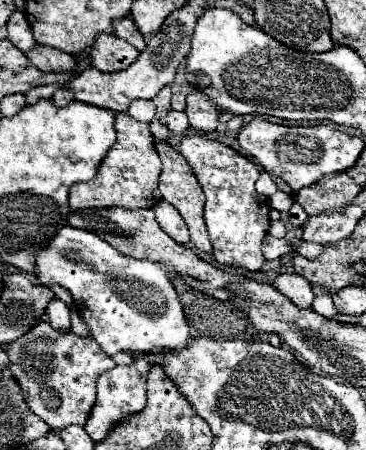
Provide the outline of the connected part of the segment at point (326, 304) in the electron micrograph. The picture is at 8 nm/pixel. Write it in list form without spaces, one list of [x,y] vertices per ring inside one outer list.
[[[318,295],[318,297],[314,299],[314,303],[312,303],[312,309],[314,309],[316,313],[324,315],[326,319],[330,319],[330,317],[334,317],[334,315],[338,313],[336,307],[334,307],[334,303],[332,303],[332,297],[330,297],[330,295]]]

